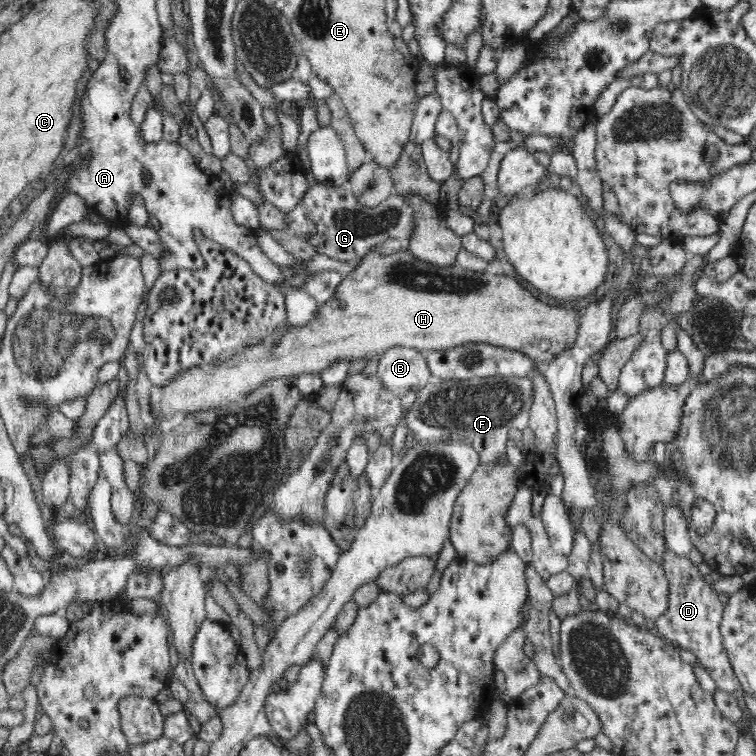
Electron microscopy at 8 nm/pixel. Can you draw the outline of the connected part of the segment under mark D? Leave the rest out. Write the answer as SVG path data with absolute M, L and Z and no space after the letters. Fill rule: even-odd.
M666 549L662 560L661 567L668 579L669 591L666 612L654 621L655 632L679 648L693 652L698 662L716 681L717 688L731 693L736 698L742 698L745 690L730 664L719 629L725 604L718 599L719 594L712 587L712 583L706 582L704 575L698 571L698 565L687 556L680 557Z

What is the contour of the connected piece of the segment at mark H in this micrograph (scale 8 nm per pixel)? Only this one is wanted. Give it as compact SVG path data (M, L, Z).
M376 247L370 249L362 259L360 259L358 265L352 272L340 282L340 286L336 287L336 294L332 300L318 305L318 312L316 312L316 320L312 320L310 324L296 326L293 325L278 344L274 344L270 339L263 340L261 342L255 343L254 345L247 345L242 347L238 352L226 357L224 359L218 359L216 364L212 366L201 367L193 366L184 369L181 373L176 373L165 385L162 387L162 395L158 404L152 404L152 410L149 417L154 415L156 423L162 423L173 418L176 414L189 414L190 417L196 415L197 413L202 413L204 411L213 411L222 406L228 406L227 402L232 402L240 396L248 395L254 391L259 385L262 385L265 381L274 380L274 378L288 378L288 376L304 376L304 374L321 374L322 370L326 370L330 364L338 361L348 361L352 362L358 359L366 359L367 361L374 358L379 358L386 350L396 346L404 346L412 349L417 349L420 352L426 353L430 351L444 351L447 349L452 349L458 346L463 346L464 344L471 343L485 343L494 347L503 347L509 350L516 350L522 352L524 355L528 355L531 359L539 362L541 365L546 364L548 361L553 361L558 354L561 354L564 350L571 348L576 342L578 335L579 323L578 323L578 312L573 310L573 308L561 306L561 304L551 305L550 303L542 302L538 300L526 288L523 288L518 284L514 278L510 276L505 276L502 274L490 274L487 271L484 273L474 272L472 270L467 270L466 268L461 268L456 266L446 266L446 268L441 268L440 266L433 266L425 260L420 260L418 257L412 255L410 251L404 251L400 249L399 251L384 255L382 252L376 251Z

